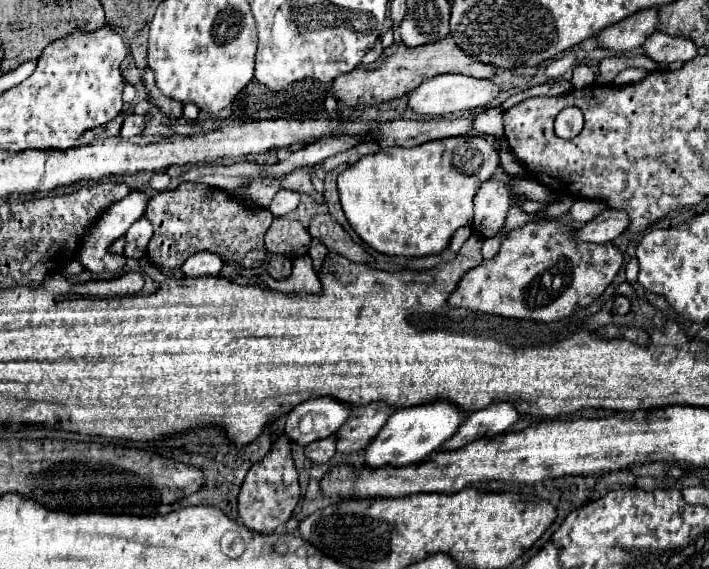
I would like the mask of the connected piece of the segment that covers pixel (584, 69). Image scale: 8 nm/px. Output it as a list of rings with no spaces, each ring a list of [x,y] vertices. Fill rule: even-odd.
[[[576,66],[570,82],[574,88],[586,88],[586,86],[592,86],[594,80],[596,80],[596,74],[590,66]]]

